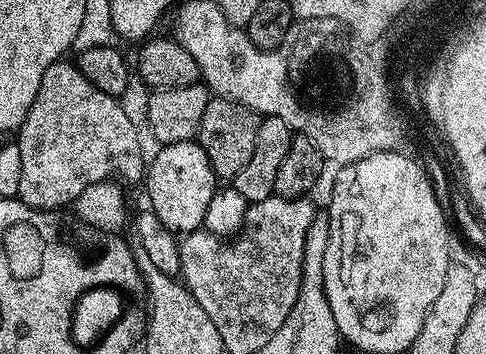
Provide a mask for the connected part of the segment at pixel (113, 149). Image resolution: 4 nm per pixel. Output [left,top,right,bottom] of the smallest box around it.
[16,61,144,211]

